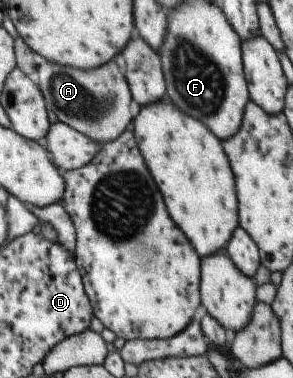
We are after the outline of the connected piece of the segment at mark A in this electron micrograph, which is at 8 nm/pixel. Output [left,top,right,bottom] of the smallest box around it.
[35,59,135,145]

